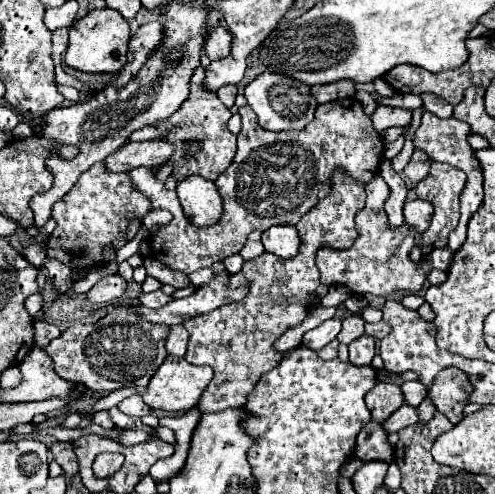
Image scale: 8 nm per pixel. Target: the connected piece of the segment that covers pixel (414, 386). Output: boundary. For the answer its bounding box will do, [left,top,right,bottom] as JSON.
[400,381,426,407]

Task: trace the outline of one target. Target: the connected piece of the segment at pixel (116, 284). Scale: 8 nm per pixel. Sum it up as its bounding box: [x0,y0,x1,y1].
[86,275,126,303]

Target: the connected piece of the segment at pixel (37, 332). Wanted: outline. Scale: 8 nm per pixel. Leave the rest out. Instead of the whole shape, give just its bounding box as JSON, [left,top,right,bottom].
[34,321,60,347]

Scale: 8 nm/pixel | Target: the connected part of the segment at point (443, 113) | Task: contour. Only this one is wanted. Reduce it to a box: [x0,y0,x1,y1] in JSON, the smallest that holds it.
[422,93,452,117]

